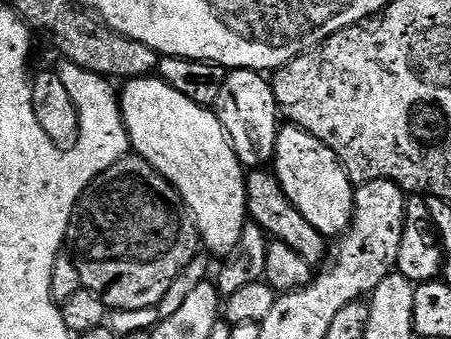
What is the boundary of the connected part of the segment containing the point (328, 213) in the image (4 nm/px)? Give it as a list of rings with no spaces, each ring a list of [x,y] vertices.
[[[284,125],[275,141],[273,169],[285,188],[285,196],[317,228],[317,232],[328,236],[342,236],[351,224],[351,214],[355,210],[355,191],[347,177],[339,157],[321,140],[317,140],[300,126]]]

